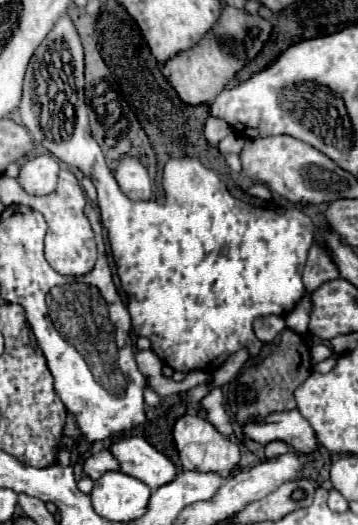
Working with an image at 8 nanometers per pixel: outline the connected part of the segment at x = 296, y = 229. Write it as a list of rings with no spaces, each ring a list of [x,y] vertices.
[[[61,16],[29,62],[19,112],[35,142],[67,166],[79,168],[93,180],[121,288],[129,298],[127,310],[131,314],[133,330],[137,336],[147,336],[153,344],[151,350],[161,358],[161,362],[179,372],[215,372],[239,348],[247,348],[251,356],[259,354],[263,344],[251,330],[253,320],[269,314],[287,316],[287,312],[291,312],[305,296],[299,272],[303,272],[313,240],[313,222],[297,208],[277,212],[273,208],[249,206],[243,200],[233,198],[219,176],[211,168],[205,168],[199,158],[191,156],[167,160],[162,176],[166,201],[163,206],[157,202],[129,200],[119,190],[99,144],[91,136],[83,88],[83,44],[73,22],[63,20]]]

